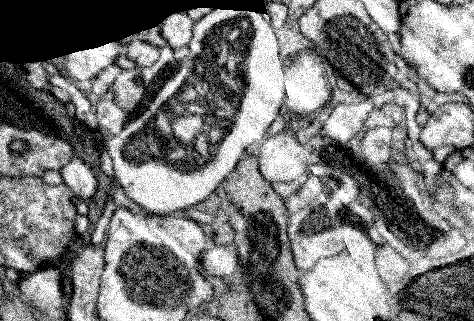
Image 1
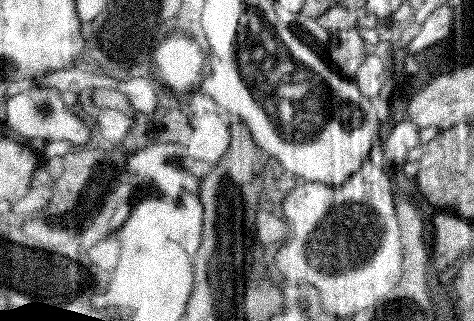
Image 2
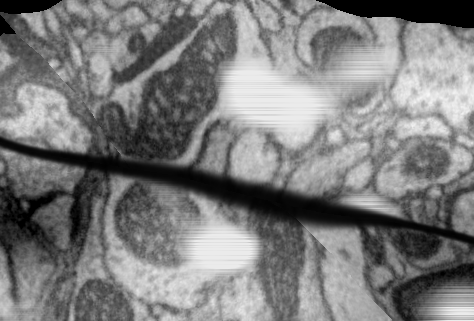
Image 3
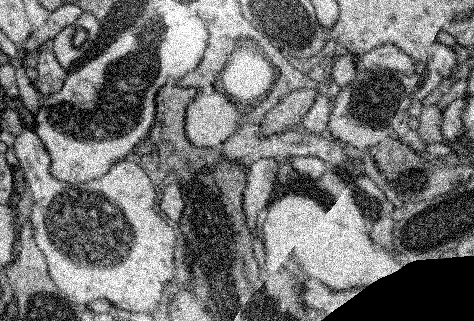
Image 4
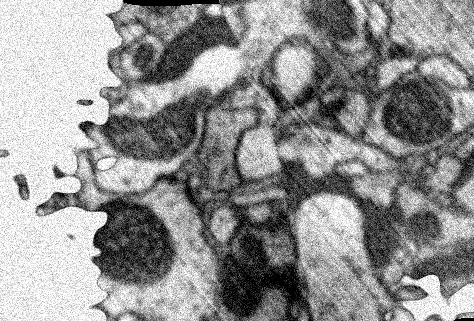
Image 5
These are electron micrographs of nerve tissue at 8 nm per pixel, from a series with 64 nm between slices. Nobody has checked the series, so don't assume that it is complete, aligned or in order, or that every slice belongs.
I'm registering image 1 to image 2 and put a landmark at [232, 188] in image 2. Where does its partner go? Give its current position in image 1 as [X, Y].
[261, 213]

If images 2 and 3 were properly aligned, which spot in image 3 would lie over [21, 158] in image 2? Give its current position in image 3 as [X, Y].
[452, 201]

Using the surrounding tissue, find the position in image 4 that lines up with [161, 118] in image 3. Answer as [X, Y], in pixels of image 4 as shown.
[114, 97]

